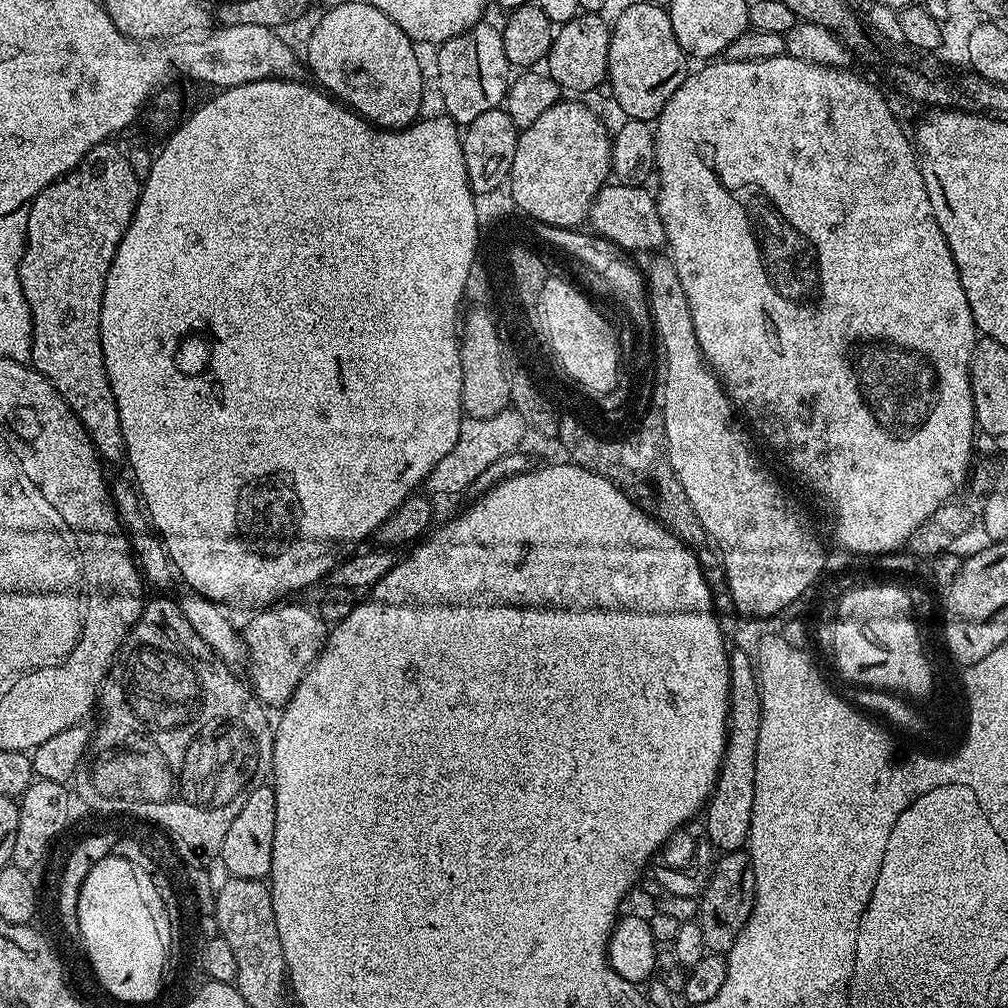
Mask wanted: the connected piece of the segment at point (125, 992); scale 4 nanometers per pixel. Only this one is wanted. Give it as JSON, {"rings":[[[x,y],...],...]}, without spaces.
{"rings":[[[113,855],[102,858],[102,862],[94,865],[94,870],[86,874],[86,882],[82,882],[82,890],[78,894],[78,926],[80,927],[80,943],[92,971],[95,973],[101,988],[111,996],[122,997],[122,1002],[131,1002],[133,998],[146,998],[156,993],[158,968],[154,956],[148,952],[150,946],[155,947],[160,936],[152,929],[152,912],[144,904],[144,895],[138,890],[142,882],[136,877],[138,868],[126,858]]]}

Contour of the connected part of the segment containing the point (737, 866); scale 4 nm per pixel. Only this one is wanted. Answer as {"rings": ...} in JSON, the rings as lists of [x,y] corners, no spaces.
{"rings":[[[747,851],[725,852],[713,863],[712,876],[699,897],[698,923],[706,937],[709,953],[728,953],[746,926],[756,905],[756,879],[752,857]]]}

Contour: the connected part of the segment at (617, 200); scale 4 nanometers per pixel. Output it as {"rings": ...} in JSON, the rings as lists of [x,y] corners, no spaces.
{"rings":[[[609,182],[601,188],[594,198],[592,208],[588,211],[587,223],[591,231],[598,236],[609,239],[623,250],[628,252],[652,252],[655,248],[663,249],[664,227],[662,218],[658,214],[655,195],[648,188],[626,185],[619,182]]]}

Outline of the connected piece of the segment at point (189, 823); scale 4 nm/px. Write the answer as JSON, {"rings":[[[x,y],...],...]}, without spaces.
{"rings":[[[149,599],[99,691],[100,725],[91,733],[78,779],[82,804],[128,810],[160,820],[172,828],[190,857],[203,858],[220,851],[230,822],[252,791],[265,784],[272,770],[274,724],[268,721],[269,709],[234,673],[195,633],[175,599]]]}

